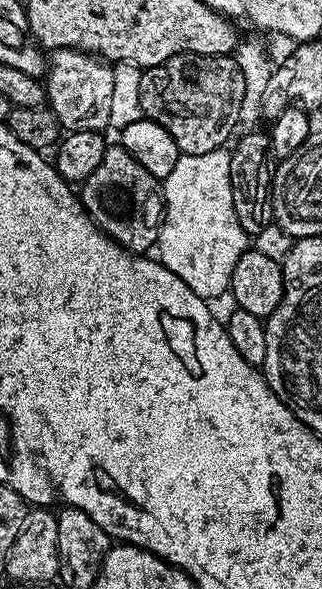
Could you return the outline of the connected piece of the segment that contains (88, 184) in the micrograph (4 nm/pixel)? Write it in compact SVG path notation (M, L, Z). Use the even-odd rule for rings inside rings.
M108 146L97 170L82 181L81 203L91 221L126 251L147 254L156 247L164 214L163 189L160 180L153 178L129 150Z

